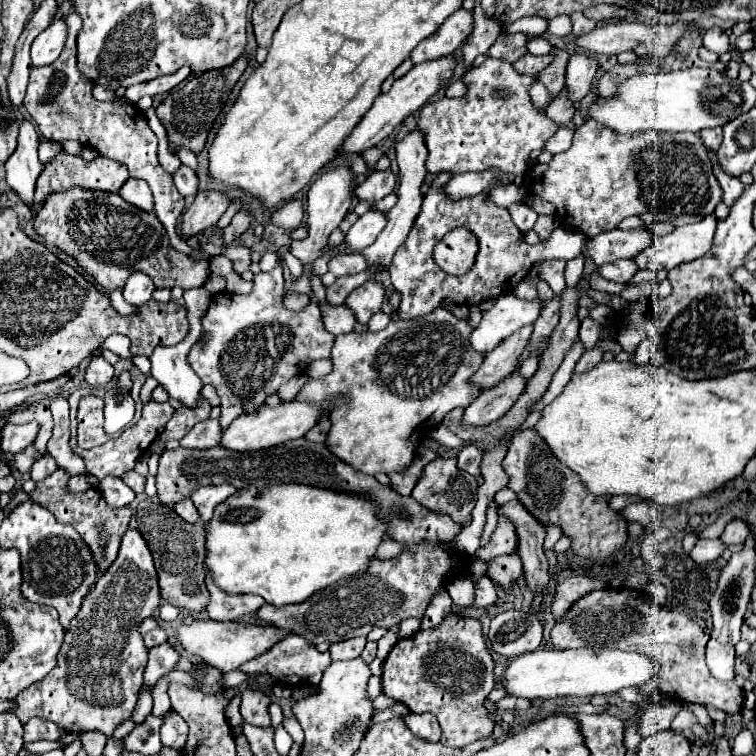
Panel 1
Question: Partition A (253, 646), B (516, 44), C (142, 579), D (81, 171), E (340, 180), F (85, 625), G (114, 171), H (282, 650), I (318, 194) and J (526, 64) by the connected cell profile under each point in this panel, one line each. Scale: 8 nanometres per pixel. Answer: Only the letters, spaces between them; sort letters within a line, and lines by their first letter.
A
B
C F
D G
E I
H
J

